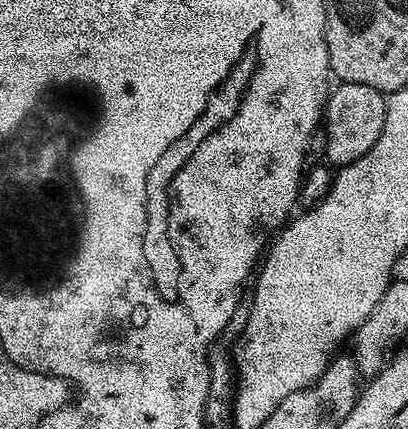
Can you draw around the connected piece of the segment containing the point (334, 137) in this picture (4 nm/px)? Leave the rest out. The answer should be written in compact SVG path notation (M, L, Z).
M362 83L337 84L328 94L322 118L322 128L328 136L325 149L327 164L343 167L362 159L362 155L378 143L378 135L382 135L382 127L386 123L387 110L385 94L374 91L374 87L362 87Z

